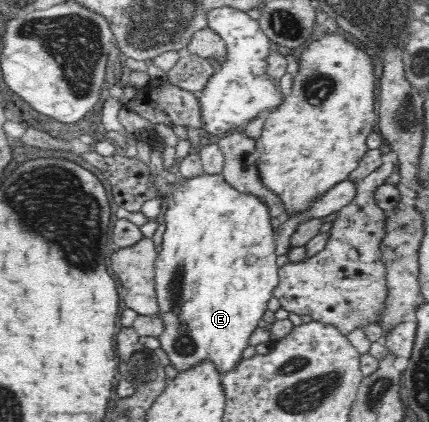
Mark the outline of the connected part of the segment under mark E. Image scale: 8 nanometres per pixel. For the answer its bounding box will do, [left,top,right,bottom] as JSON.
[154,173,279,375]

